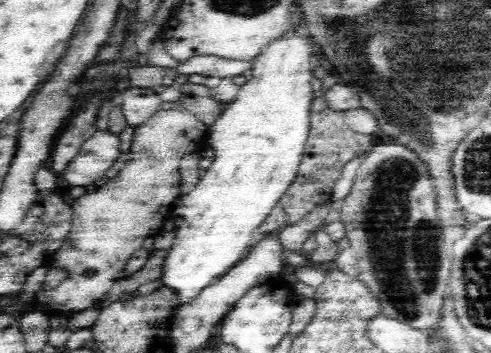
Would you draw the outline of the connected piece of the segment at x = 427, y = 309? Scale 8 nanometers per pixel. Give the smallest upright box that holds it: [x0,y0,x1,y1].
[335,144,449,332]

